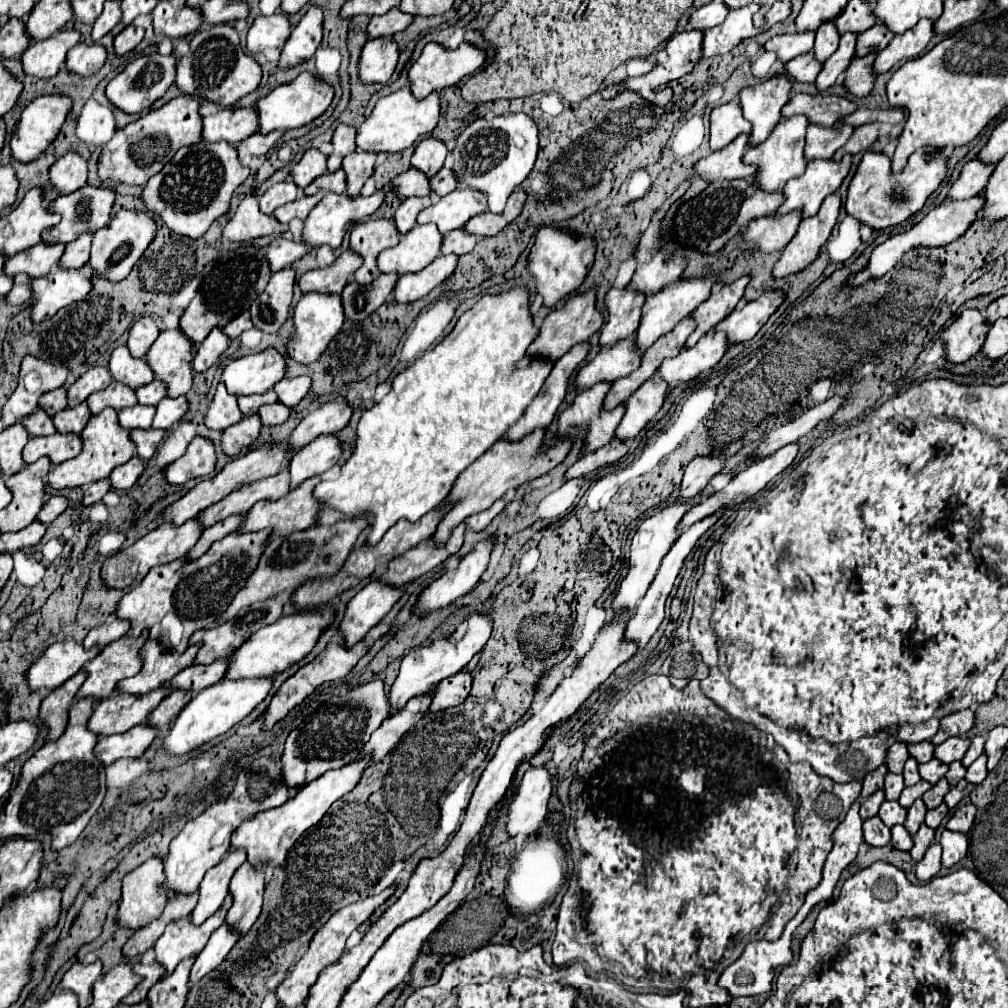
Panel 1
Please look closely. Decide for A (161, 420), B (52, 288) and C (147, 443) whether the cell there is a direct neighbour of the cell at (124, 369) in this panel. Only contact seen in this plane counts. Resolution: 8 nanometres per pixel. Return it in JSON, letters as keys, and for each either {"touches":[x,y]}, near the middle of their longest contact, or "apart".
{"A":"apart","B":"apart","C":"apart"}

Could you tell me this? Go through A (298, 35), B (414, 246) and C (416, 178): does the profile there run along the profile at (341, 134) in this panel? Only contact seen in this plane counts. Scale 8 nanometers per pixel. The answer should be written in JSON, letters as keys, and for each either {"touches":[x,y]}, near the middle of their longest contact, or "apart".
{"A":"apart","B":"apart","C":"apart"}

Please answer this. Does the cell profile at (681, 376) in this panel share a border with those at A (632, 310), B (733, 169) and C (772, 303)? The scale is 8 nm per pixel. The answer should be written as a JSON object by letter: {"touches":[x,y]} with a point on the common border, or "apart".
{"A":"apart","B":"apart","C":{"touches":[723,333]}}

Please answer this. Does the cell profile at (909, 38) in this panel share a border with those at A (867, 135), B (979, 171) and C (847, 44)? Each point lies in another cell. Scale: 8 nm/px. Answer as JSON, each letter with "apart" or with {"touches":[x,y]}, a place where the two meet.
{"A":"apart","B":"apart","C":"apart"}

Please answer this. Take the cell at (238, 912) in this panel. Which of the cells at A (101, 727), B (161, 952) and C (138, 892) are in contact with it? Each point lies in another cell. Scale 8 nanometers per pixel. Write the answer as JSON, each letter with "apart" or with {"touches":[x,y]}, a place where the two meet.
{"A":"apart","B":{"touches":[229,908]},"C":"apart"}

